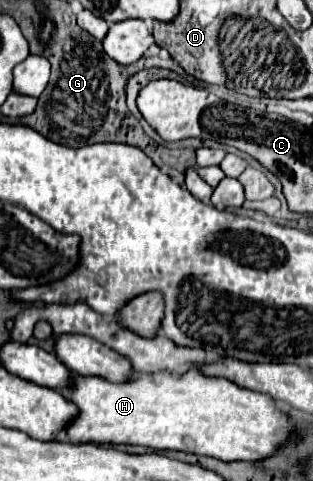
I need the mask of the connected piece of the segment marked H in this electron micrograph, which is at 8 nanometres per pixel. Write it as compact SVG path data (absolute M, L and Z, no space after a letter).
M191 369L183 375L141 373L131 375L131 379L125 383L111 383L103 377L73 375L71 387L63 393L79 409L77 417L65 425L65 437L71 443L129 443L151 449L187 451L195 455L217 457L223 461L257 461L269 457L291 431L287 415L275 407L271 397L241 389L223 377L207 377L197 369Z

